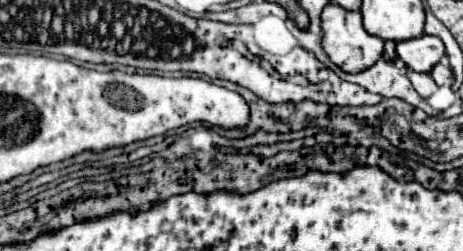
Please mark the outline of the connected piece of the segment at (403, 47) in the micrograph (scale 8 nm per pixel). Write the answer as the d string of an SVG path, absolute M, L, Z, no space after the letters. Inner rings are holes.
M422 35L418 39L400 41L396 45L398 57L418 73L430 73L432 67L446 55L444 43L434 35Z

